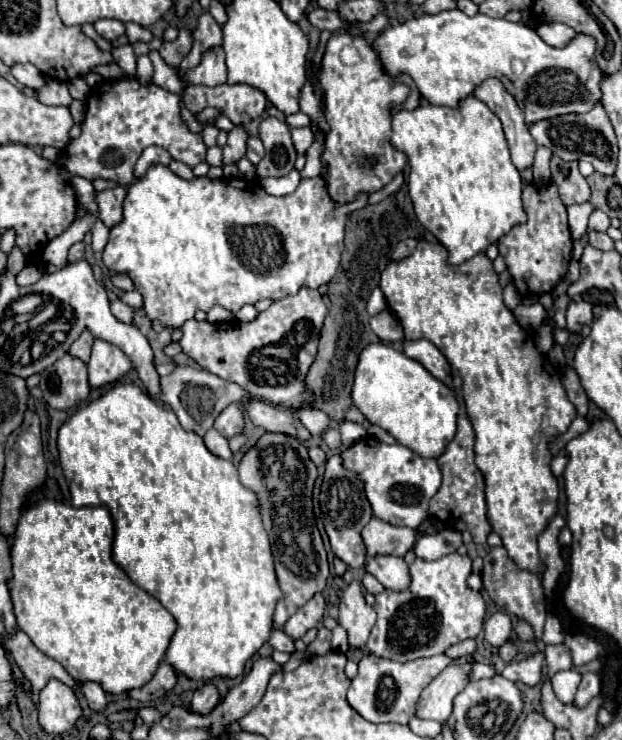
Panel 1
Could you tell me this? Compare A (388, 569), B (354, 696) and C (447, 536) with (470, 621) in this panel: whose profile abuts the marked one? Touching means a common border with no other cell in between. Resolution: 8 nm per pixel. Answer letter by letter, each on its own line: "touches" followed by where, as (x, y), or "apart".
A: touches (406, 588)
B: touches (403, 661)
C: touches (435, 559)

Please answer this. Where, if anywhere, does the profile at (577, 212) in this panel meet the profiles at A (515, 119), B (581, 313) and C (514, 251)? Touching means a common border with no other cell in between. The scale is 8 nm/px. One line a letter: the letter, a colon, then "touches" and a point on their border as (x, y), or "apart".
A: apart
B: apart
C: touches (568, 224)

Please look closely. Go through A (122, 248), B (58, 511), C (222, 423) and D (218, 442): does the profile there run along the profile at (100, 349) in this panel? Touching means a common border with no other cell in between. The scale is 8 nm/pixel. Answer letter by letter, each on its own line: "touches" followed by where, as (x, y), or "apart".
A: apart
B: apart
C: apart
D: apart

